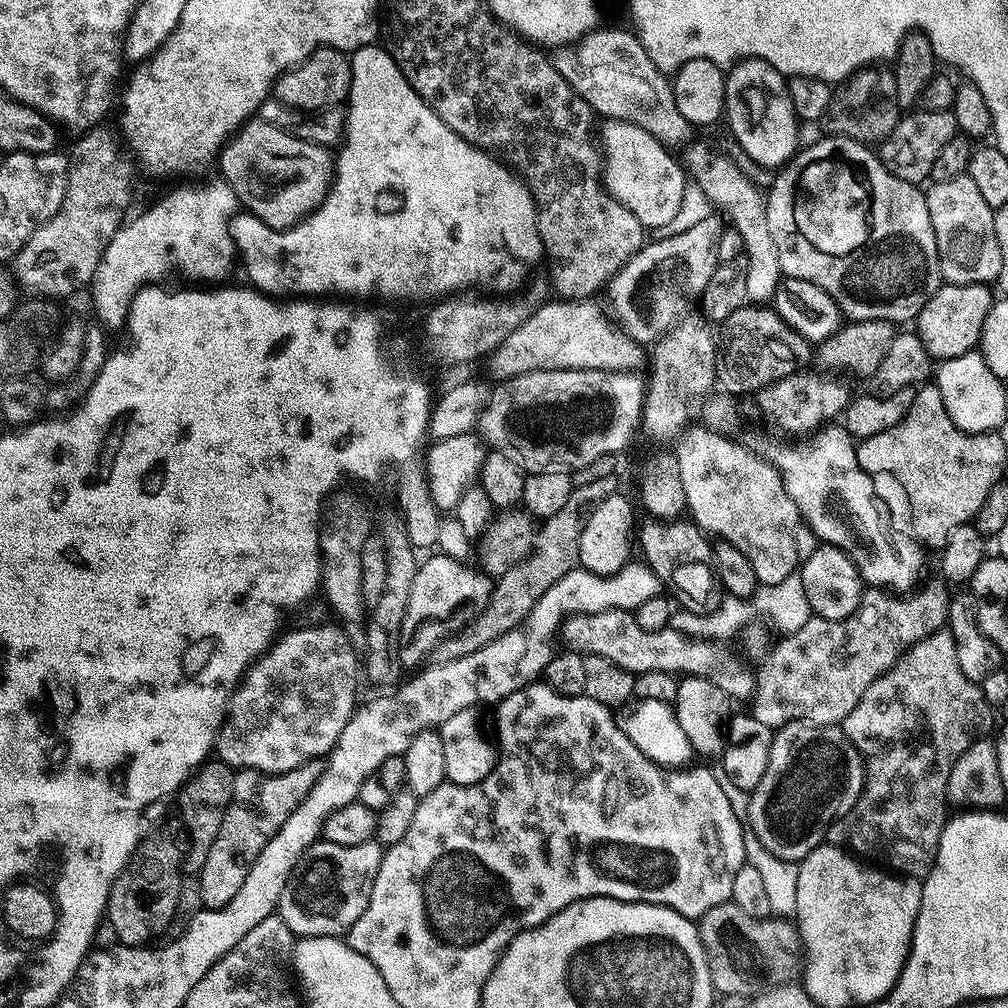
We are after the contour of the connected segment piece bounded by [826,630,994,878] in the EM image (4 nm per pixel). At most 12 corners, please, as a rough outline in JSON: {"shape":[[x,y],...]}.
{"shape":[[948,631],[909,648],[842,725],[864,789],[831,824],[928,876],[950,770],[994,709]]}

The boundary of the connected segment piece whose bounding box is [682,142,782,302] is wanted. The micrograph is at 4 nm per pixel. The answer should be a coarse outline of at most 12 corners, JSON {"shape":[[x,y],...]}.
{"shape":[[692,142],[682,164],[744,243],[749,301],[780,287],[766,196],[728,156]]}

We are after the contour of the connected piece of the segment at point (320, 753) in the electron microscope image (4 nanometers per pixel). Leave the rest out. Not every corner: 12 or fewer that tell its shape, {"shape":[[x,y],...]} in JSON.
{"shape":[[345,629],[285,631],[216,737],[229,768],[327,757],[358,707]]}

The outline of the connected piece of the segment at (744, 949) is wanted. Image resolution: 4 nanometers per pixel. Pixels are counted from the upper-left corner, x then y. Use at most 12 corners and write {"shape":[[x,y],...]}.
{"shape":[[734,903],[699,917],[713,989],[751,998],[799,981],[800,930]]}

